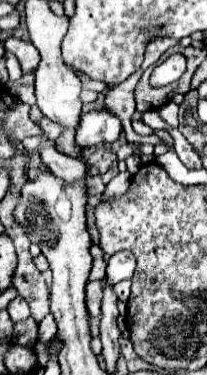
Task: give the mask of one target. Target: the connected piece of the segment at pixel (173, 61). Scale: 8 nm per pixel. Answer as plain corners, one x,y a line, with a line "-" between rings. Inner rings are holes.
171,54
167,60
163,60
155,66
155,72
151,76
151,84
153,86
167,86
167,84
179,80
181,74
185,72
185,64
187,64
187,60
181,54

